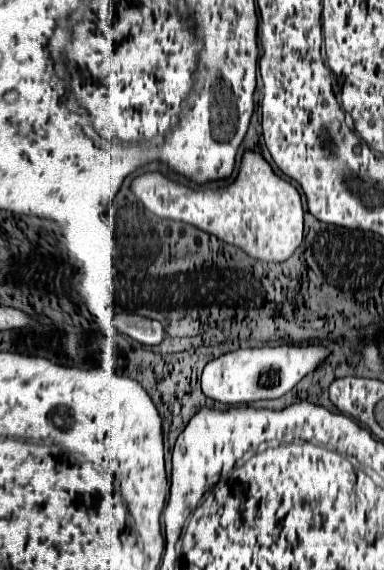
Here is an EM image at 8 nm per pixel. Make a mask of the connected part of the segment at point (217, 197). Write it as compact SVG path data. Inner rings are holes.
M246 151L244 153L238 179L230 187L224 187L224 189L188 187L188 185L174 183L166 175L146 173L146 175L134 179L132 191L144 203L144 207L148 211L152 211L154 215L164 217L164 219L174 219L174 221L190 223L190 225L194 225L194 227L198 227L198 229L218 237L220 241L242 249L246 255L250 255L254 259L260 259L260 261L286 261L300 247L302 237L304 237L302 235L304 211L302 211L300 193L296 191L296 187L292 183L280 179L272 171L272 167L264 161L264 157L260 153L254 153L254 151Z

